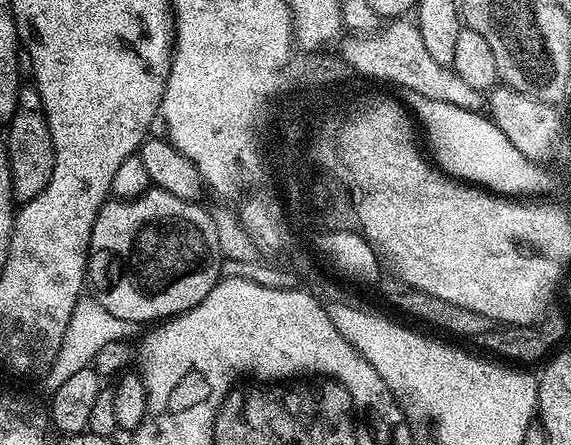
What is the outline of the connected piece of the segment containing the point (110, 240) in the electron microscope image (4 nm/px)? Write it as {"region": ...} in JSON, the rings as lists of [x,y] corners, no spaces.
{"region":[[[152,187],[146,193],[140,193],[138,197],[131,200],[108,199],[99,209],[99,214],[93,223],[93,231],[91,232],[91,252],[87,255],[87,276],[90,288],[91,285],[95,288],[93,290],[95,300],[101,303],[101,307],[105,307],[105,311],[109,311],[109,315],[117,315],[117,319],[125,319],[128,323],[135,323],[135,321],[159,323],[166,318],[175,317],[179,313],[189,311],[197,303],[201,303],[201,299],[205,299],[205,295],[209,295],[211,288],[221,279],[225,258],[221,247],[217,243],[217,227],[215,226],[214,216],[210,212],[206,213],[201,206],[202,204],[186,201],[164,189]]]}

